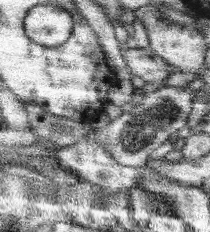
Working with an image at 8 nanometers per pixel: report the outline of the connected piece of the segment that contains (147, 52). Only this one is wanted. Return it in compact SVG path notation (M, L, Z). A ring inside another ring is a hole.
M151 46L143 49L126 48L125 55L134 76L139 76L146 82L167 80L179 71L175 64L160 56Z

